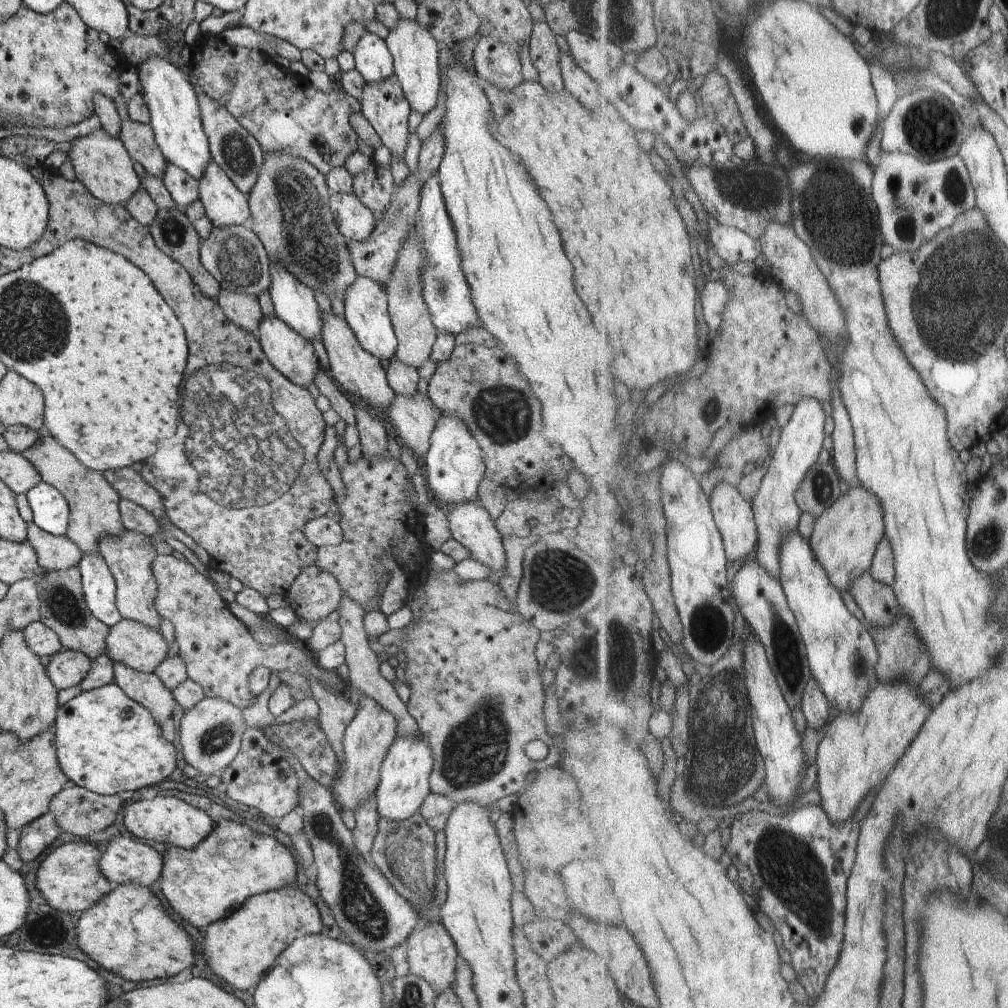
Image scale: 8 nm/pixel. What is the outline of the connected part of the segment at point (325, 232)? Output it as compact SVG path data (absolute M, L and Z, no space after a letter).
M272 152L265 154L264 164L258 170L258 178L254 188L250 190L248 204L251 218L249 227L260 238L266 249L269 260L282 264L290 274L296 276L302 284L314 290L322 290L326 296L338 296L342 299L346 288L356 280L358 275L355 266L350 262L350 252L346 246L346 238L340 234L337 222L329 205L332 192L326 184L325 175L312 166L308 160L288 154L288 152Z

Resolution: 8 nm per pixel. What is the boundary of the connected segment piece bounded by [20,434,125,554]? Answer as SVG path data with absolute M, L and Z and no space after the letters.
M45 434L40 437L30 448L26 448L26 450L20 452L20 454L36 467L42 481L57 488L67 500L70 510L70 524L68 524L68 532L66 532L65 535L80 548L83 554L96 554L96 552L99 552L98 542L102 536L118 536L122 530L125 530L119 507L119 501L122 498L119 494L116 494L114 488L108 484L103 473L84 466L72 452L64 448L64 446L50 434Z

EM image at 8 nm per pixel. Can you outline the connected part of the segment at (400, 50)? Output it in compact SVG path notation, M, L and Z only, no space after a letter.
M400 17L396 28L390 30L385 41L394 61L394 75L398 78L411 110L425 115L438 102L441 86L441 68L438 64L440 44L432 36L430 29L422 27L419 22L417 18L406 20Z

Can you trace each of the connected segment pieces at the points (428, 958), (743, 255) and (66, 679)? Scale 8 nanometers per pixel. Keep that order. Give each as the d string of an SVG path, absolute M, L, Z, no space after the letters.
M440 921L436 924L425 924L424 930L408 936L404 946L407 948L409 974L424 978L437 994L448 988L452 989L456 978L455 960L458 956L456 944Z
M724 223L708 228L706 236L703 237L704 241L710 243L712 248L716 248L718 256L733 264L745 260L758 260L762 252L765 252L762 240L754 238L741 228Z
M63 649L49 658L46 674L57 691L76 686L88 676L92 659L86 654Z

